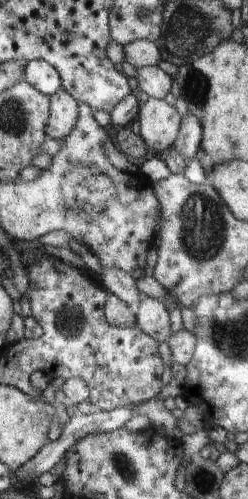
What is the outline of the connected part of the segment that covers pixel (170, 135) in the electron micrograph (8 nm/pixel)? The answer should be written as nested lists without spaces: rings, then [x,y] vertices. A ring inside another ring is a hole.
[[[150,97],[140,108],[140,135],[156,153],[170,148],[180,134],[180,114],[175,106]]]

